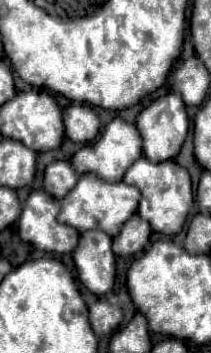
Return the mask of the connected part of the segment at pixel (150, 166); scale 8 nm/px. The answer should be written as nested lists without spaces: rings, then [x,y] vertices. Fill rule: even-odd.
[[[138,158],[124,174],[124,182],[136,186],[142,192],[142,200],[139,202],[138,214],[146,218],[154,232],[162,232],[166,236],[174,236],[182,230],[188,212],[194,206],[194,194],[190,174],[186,168],[176,164],[174,160],[166,162],[150,162],[148,158]]]

